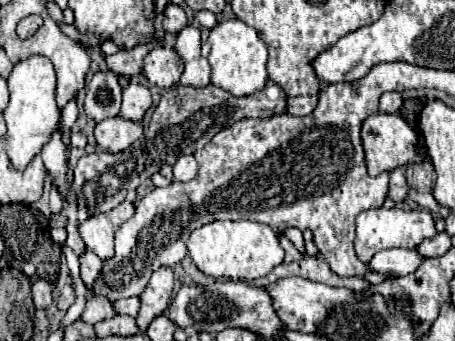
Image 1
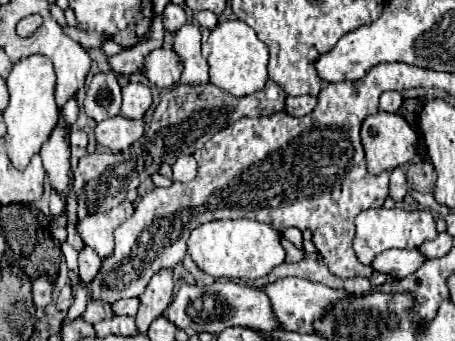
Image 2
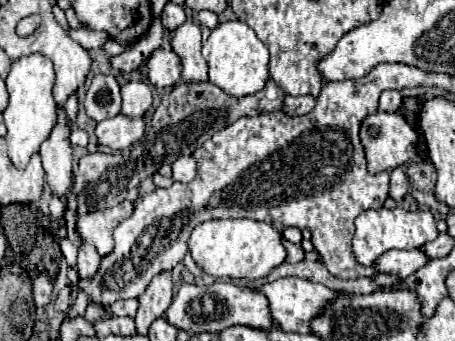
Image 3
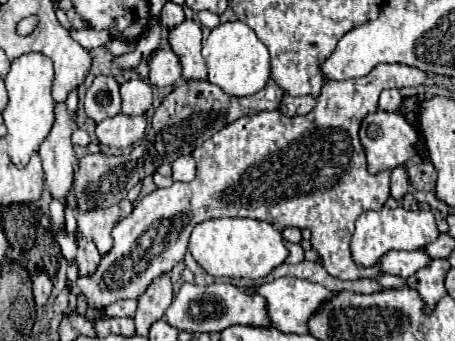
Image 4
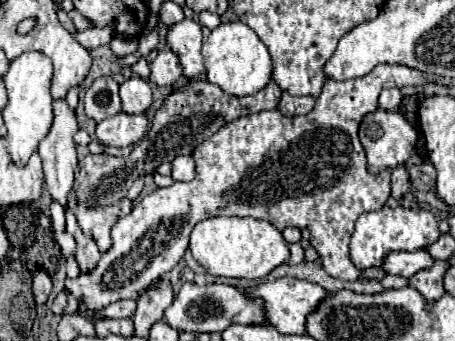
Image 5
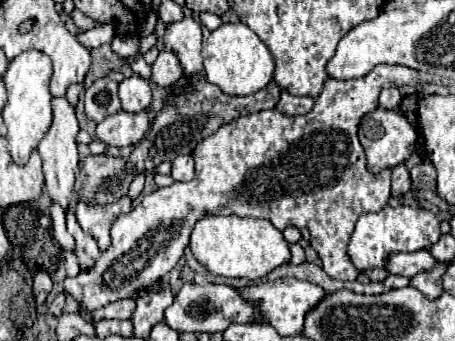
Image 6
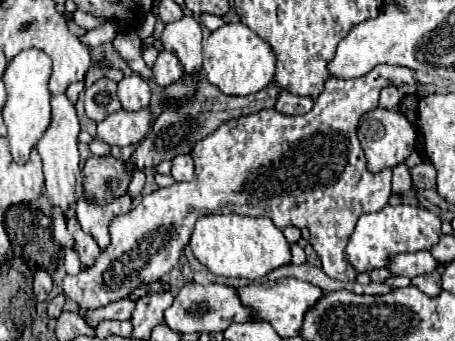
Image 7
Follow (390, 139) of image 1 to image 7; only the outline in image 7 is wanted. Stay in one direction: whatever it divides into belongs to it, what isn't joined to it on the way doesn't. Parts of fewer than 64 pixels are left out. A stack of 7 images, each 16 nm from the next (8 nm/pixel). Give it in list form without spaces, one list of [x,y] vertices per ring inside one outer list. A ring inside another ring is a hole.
[[[376,108],[360,118],[358,138],[360,138],[360,144],[362,144],[366,160],[368,160],[368,170],[380,172],[384,168],[394,168],[394,166],[402,164],[412,154],[414,144],[416,144],[416,130],[412,128],[412,124],[406,120],[406,116],[402,112]]]

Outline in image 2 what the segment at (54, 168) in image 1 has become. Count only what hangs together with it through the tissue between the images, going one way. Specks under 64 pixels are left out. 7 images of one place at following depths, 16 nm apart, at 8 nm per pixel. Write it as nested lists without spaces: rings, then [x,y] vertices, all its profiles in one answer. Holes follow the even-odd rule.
[[[60,118],[60,124],[56,126],[50,140],[40,150],[40,156],[42,156],[42,162],[44,162],[46,174],[50,178],[50,184],[58,194],[64,194],[64,190],[70,186],[70,178],[68,178],[68,172],[70,172],[70,146],[64,140],[64,134],[66,132],[64,132],[62,118]]]

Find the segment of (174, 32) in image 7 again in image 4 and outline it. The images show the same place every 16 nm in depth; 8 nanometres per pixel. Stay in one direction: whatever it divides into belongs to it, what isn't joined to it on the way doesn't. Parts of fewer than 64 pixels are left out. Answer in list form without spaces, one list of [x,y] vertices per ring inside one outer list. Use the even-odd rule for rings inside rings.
[[[184,20],[180,26],[170,30],[170,48],[182,62],[182,78],[186,82],[208,80],[208,70],[200,54],[200,40],[202,32],[194,20]]]

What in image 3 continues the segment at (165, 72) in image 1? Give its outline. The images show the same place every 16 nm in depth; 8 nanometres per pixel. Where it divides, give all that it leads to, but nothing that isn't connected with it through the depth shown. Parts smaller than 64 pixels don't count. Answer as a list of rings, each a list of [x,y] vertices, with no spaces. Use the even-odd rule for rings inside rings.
[[[158,48],[146,58],[148,68],[148,80],[152,86],[158,88],[170,88],[180,80],[182,74],[182,62],[176,56],[174,50]]]

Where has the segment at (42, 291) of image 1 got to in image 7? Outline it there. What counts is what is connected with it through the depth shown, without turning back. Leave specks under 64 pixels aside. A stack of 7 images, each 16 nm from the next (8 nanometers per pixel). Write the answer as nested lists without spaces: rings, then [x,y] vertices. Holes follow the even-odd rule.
[[[38,270],[34,274],[34,296],[38,302],[44,302],[48,298],[48,292],[52,290],[52,276],[46,270]]]

